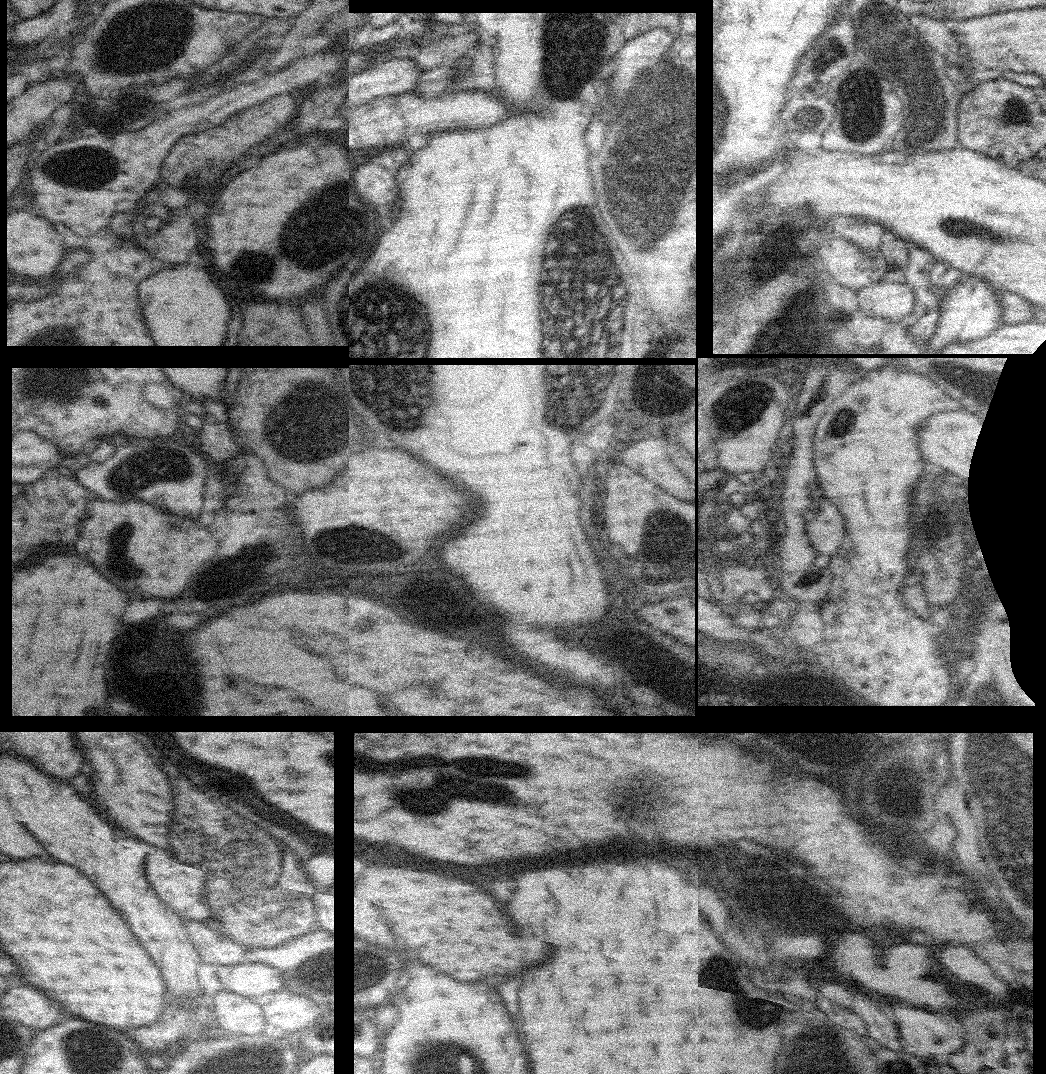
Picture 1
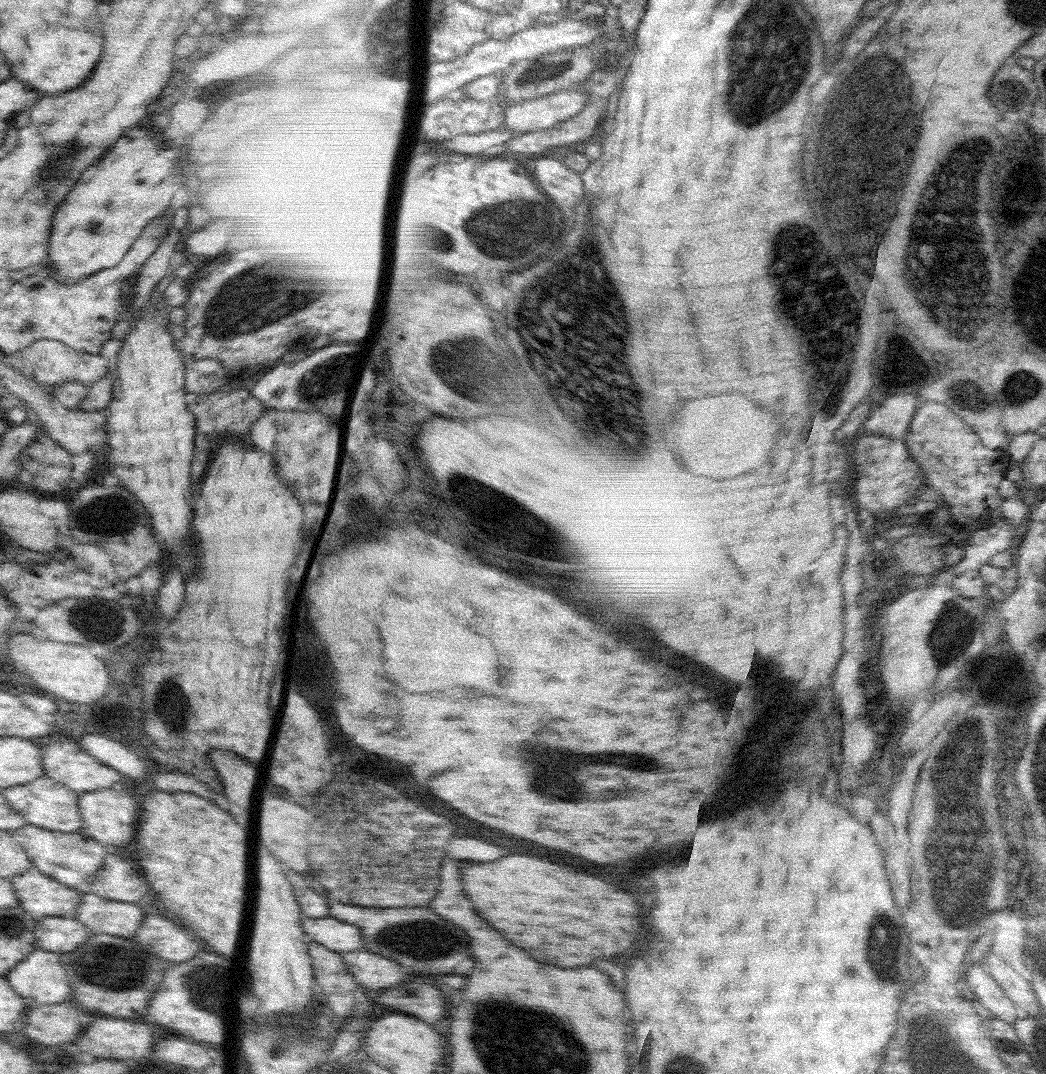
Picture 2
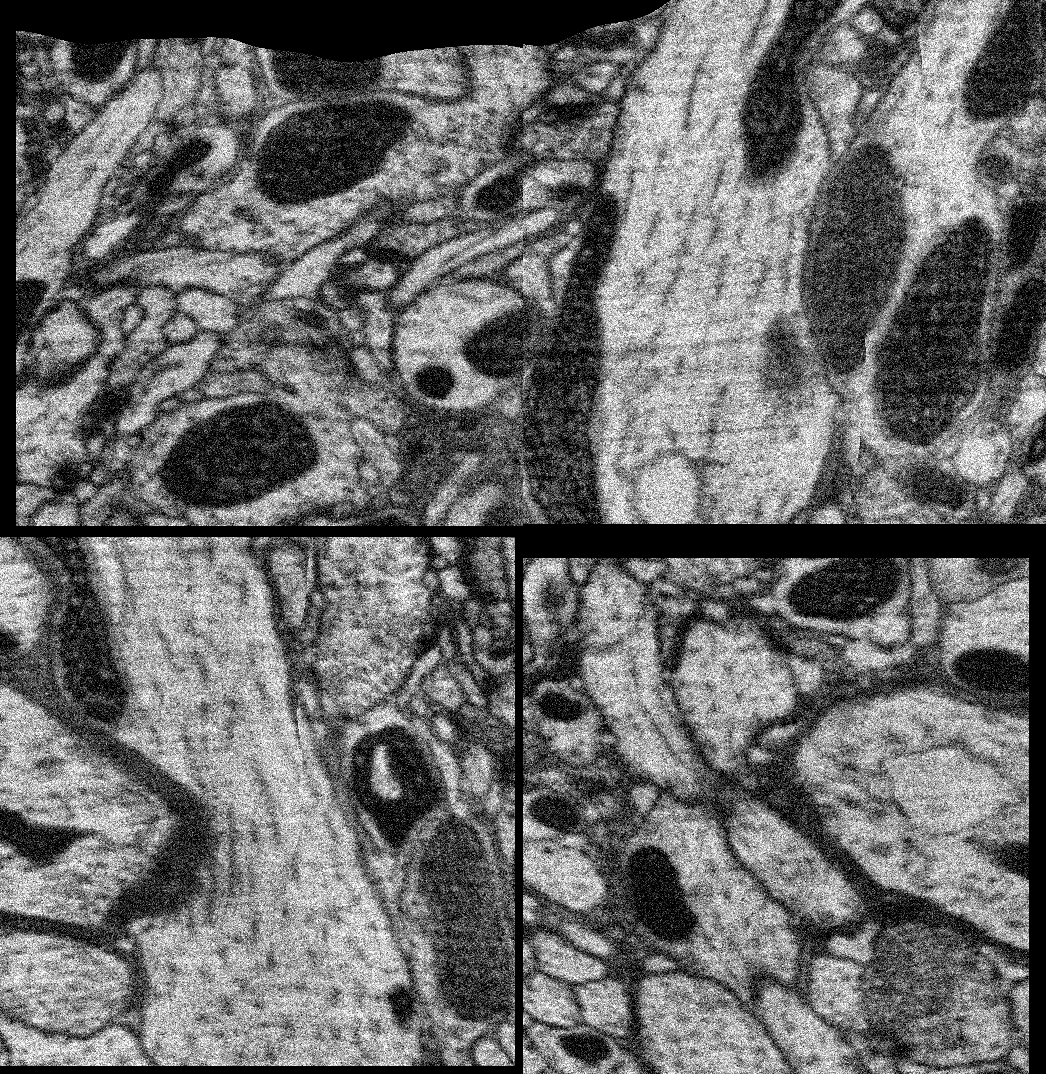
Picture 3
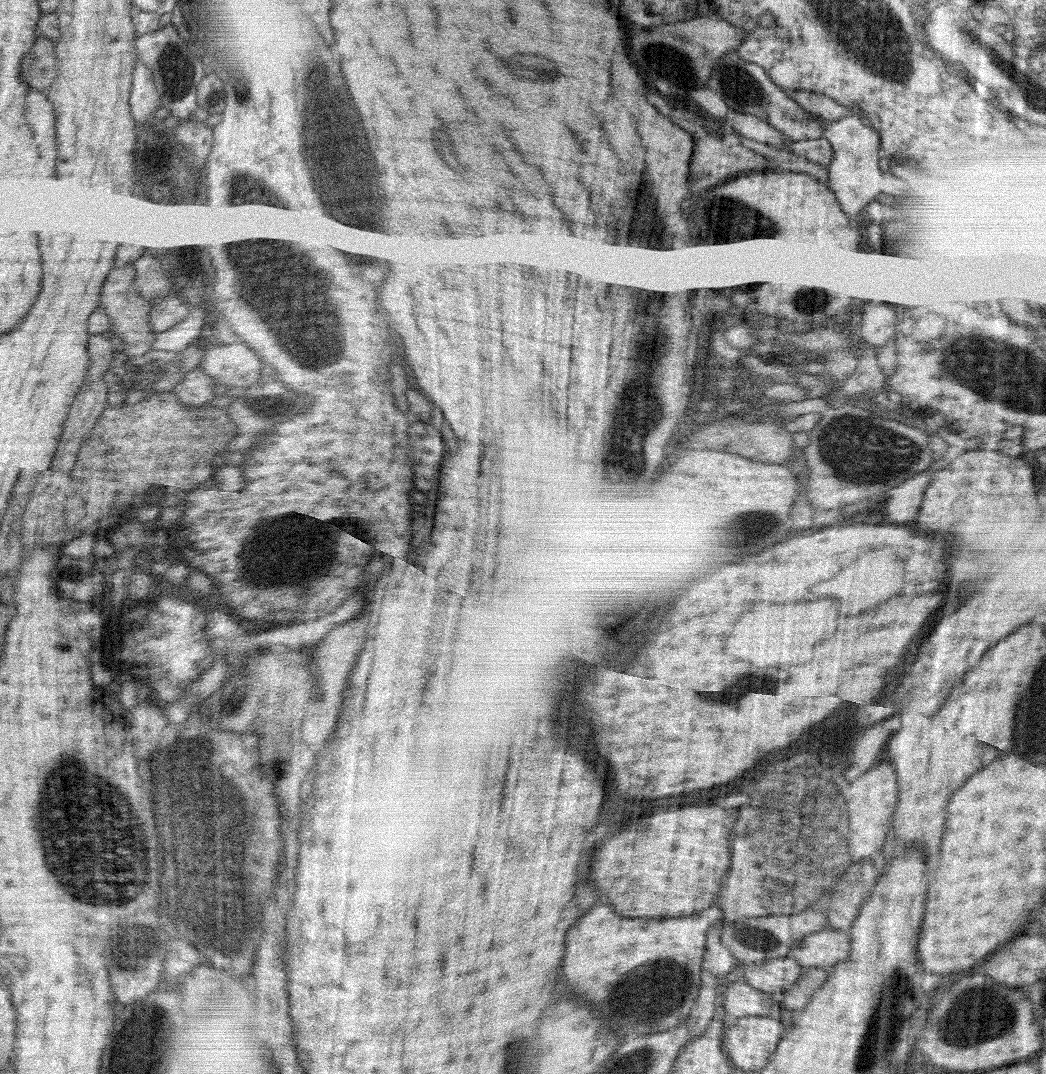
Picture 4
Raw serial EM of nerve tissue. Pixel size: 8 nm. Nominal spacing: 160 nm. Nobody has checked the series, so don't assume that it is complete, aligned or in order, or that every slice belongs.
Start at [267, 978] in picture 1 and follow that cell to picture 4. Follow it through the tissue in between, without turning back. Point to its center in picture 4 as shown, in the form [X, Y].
[815, 950]

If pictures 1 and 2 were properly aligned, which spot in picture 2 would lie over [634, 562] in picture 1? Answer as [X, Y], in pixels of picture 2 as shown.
[866, 524]

